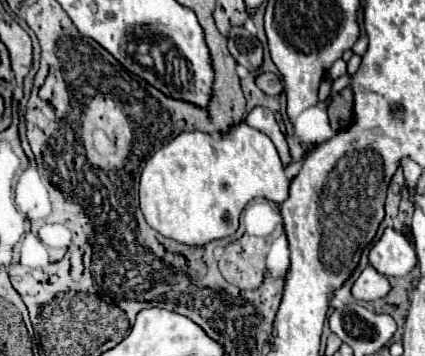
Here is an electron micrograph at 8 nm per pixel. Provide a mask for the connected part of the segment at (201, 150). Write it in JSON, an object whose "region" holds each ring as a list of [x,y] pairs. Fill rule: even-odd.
{"region":[[[246,122],[232,124],[232,128],[220,136],[200,131],[183,132],[148,158],[140,178],[140,210],[146,222],[160,234],[182,244],[204,246],[234,234],[240,212],[252,198],[268,198],[282,204],[288,198],[288,184],[272,140]]]}

